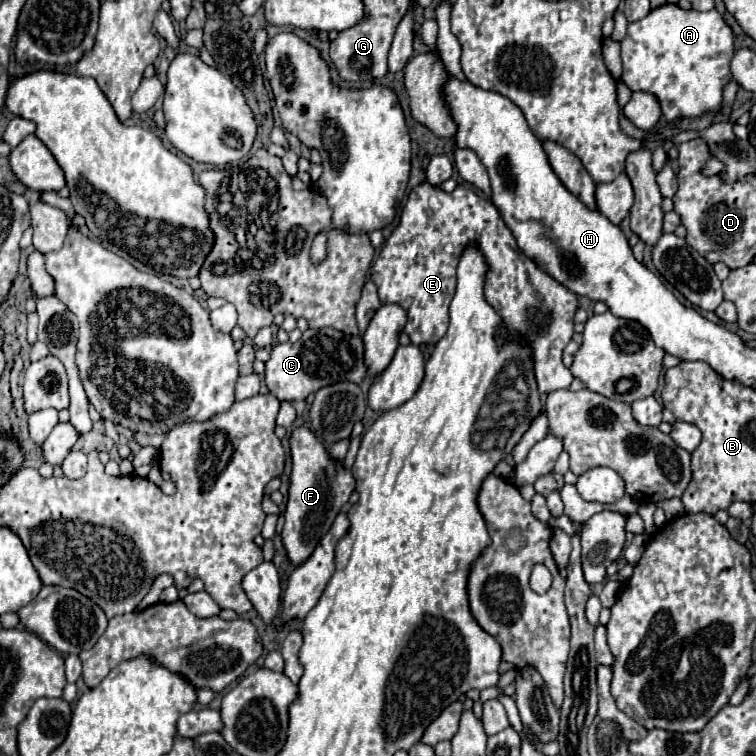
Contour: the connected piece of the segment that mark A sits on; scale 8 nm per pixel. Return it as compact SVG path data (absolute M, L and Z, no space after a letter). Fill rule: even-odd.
M664 3L652 9L644 19L628 25L628 33L622 39L622 63L624 63L622 81L632 91L652 93L662 107L662 117L668 121L682 117L698 117L722 109L724 103L722 91L732 81L730 73L732 55L734 55L734 33L716 9L696 11Z

